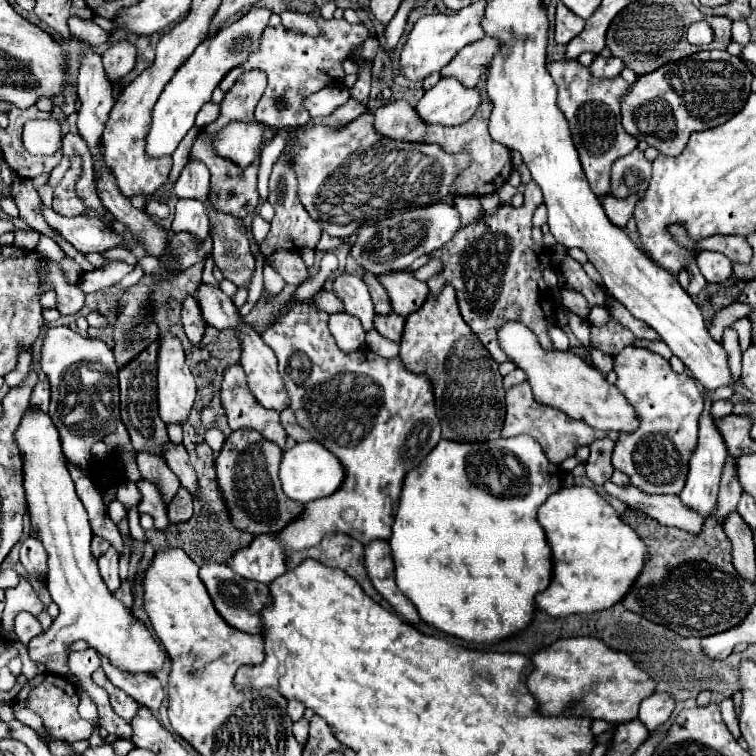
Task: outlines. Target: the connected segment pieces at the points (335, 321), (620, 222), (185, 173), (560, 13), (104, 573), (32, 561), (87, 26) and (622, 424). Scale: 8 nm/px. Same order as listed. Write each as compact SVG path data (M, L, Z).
M345 311L329 315L329 331L335 337L337 345L347 353L365 347L365 331L361 327L361 321Z
M603 195L599 201L601 201L601 205L603 205L603 209L605 209L607 217L609 217L609 221L613 225L617 225L617 227L625 227L625 223L627 223L629 215L633 213L633 207L639 201L639 197L637 195L629 195L621 203L611 203L611 195Z
M189 159L175 183L175 195L207 197L207 193L209 193L209 169L201 161Z
M561 1L557 3L557 19L555 19L555 41L557 43L569 43L575 35L583 31L585 21L577 17L571 9L567 9Z
M109 547L109 551L99 557L99 569L101 569L101 577L103 577L105 585L109 587L109 591L115 591L121 583L121 579L119 579L119 553L115 547Z
M33 537L25 539L23 545L21 545L19 558L25 569L36 579L41 579L42 576L44 576L42 579L46 579L48 558L43 545L39 541L35 541Z
M69 17L69 29L71 29L73 37L81 37L81 39L89 41L95 47L107 43L109 37L111 37L97 23L93 23L91 19L81 19L81 17Z
M505 321L497 331L497 343L505 349L505 355L525 371L533 397L541 405L561 409L571 419L581 419L601 431L633 431L637 427L635 411L629 401L619 393L619 389L615 389L615 385L607 383L605 375L597 367L585 363L577 353L543 349L535 333L521 321Z

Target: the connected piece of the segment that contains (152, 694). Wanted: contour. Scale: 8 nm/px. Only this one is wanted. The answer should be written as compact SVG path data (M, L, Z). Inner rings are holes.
M103 659L103 671L107 673L109 681L123 689L127 695L131 695L139 705L145 705L149 707L153 713L159 711L161 707L161 701L163 701L163 689L161 689L161 683L157 677L153 675L145 675L145 673L137 673L137 675L131 675L131 673L121 673L119 669L113 669L109 663L105 663Z

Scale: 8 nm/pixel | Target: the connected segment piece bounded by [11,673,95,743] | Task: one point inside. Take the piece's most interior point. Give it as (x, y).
(54, 698)

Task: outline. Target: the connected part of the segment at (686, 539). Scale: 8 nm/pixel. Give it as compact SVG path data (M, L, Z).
M627 509L621 519L637 531L649 551L643 571L621 601L625 609L665 625L681 637L707 637L725 631L749 613L755 603L753 585L733 569L731 541L713 517L705 523L701 533L663 527L635 509Z

